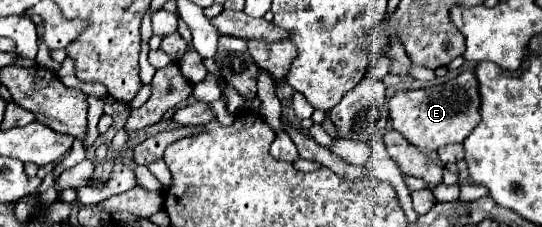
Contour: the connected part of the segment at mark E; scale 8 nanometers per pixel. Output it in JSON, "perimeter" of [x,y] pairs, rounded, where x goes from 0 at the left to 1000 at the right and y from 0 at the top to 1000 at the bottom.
{"perimeter":[[[856,313],[841,348],[815,366],[812,383],[790,392],[749,392],[731,401],[716,436],[720,537],[727,573],[742,586],[753,630],[768,639],[775,665],[808,665],[830,630],[852,630],[867,577],[886,542],[882,507],[886,419],[875,313]]]}

